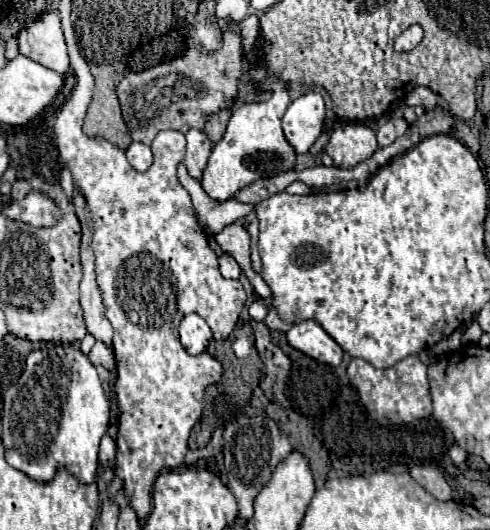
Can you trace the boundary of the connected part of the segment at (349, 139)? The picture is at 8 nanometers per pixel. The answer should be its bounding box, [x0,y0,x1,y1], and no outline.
[326,124,378,168]

